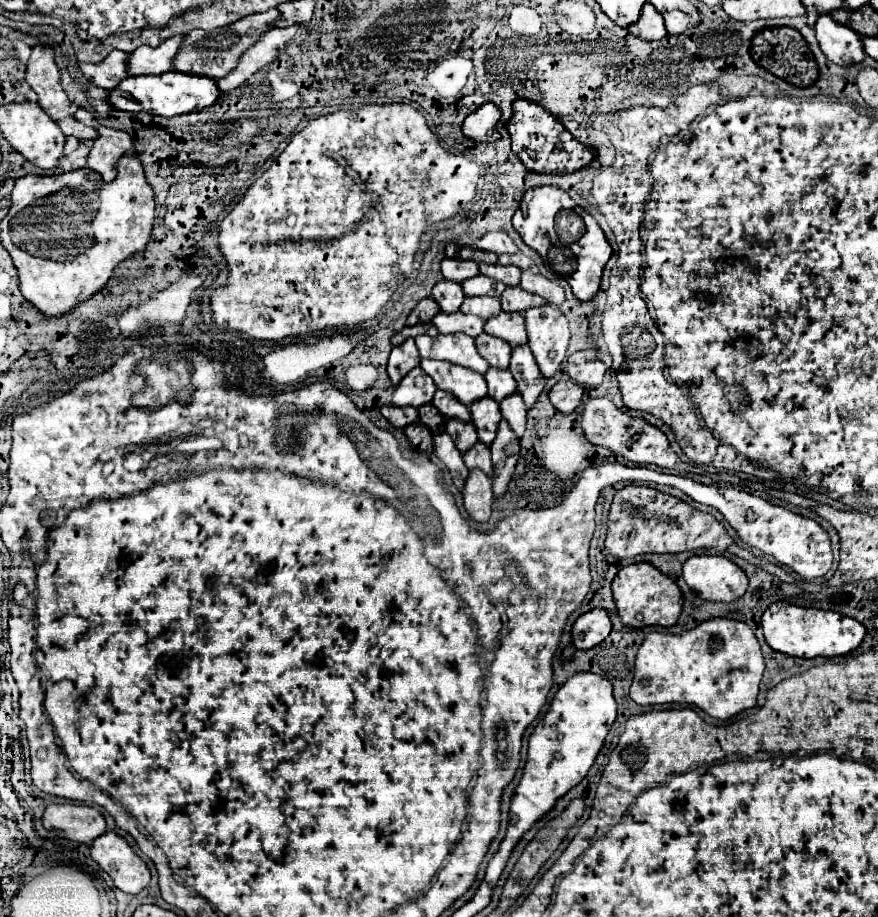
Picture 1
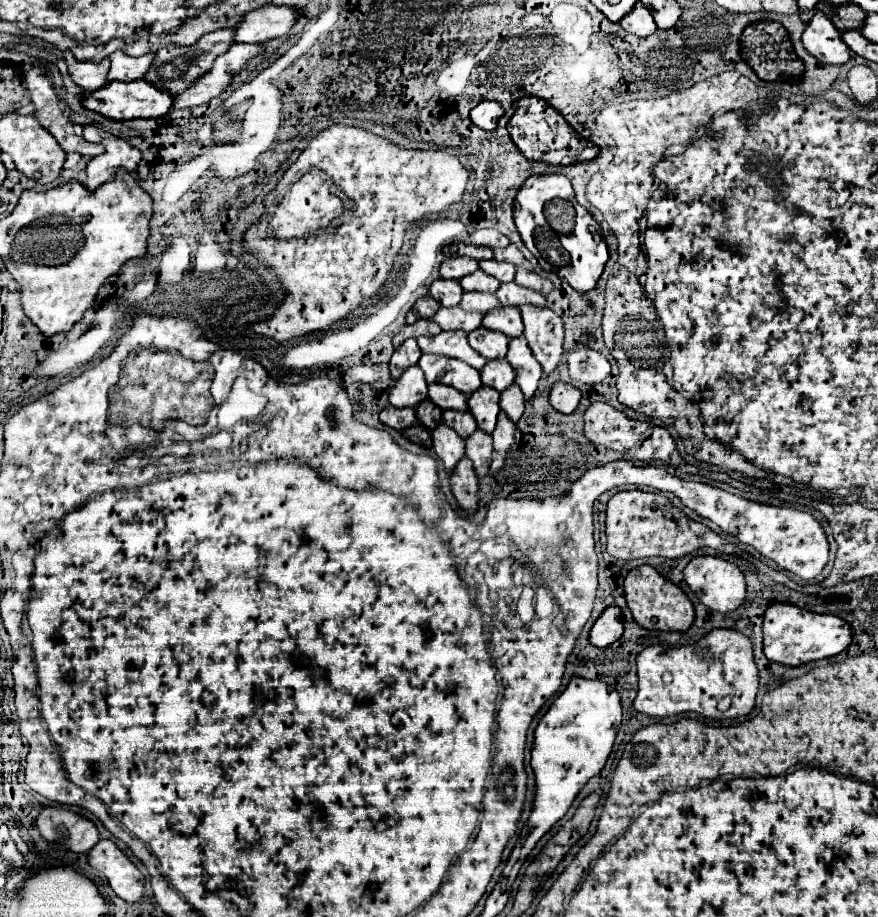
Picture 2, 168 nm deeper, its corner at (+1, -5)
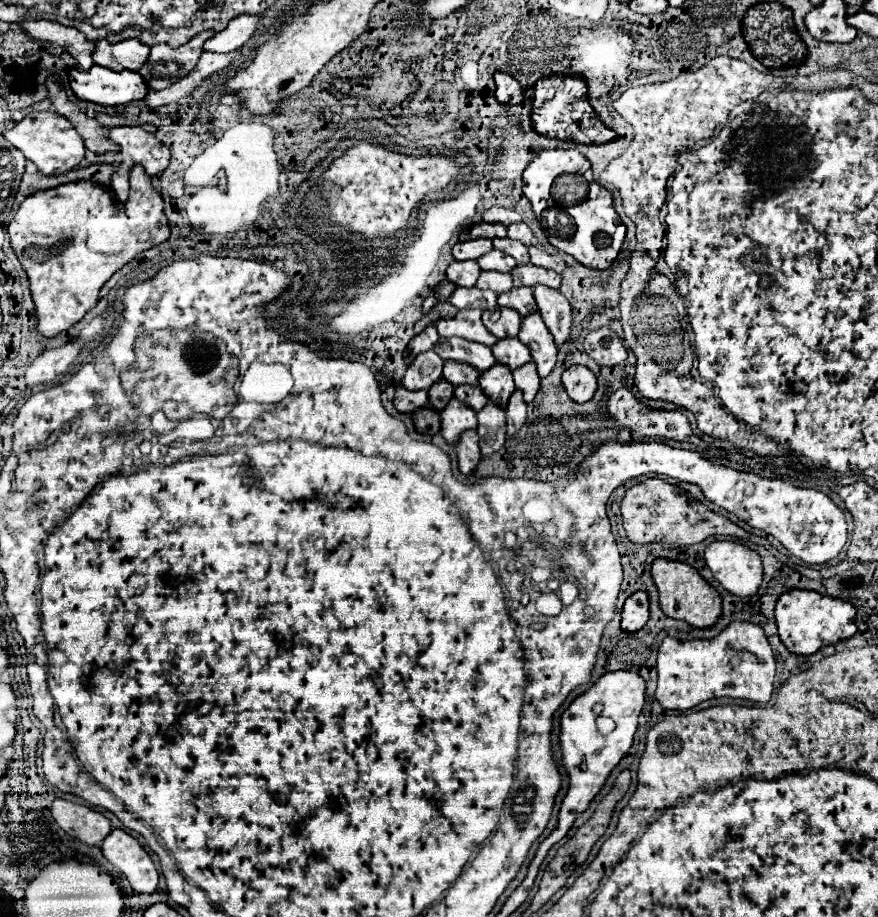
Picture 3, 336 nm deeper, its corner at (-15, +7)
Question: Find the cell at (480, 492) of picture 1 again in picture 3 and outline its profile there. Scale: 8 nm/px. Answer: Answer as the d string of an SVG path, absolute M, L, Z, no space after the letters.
M472 429L468 433L462 433L460 441L456 441L454 445L454 451L458 455L458 469L464 475L470 475L482 457L480 447L478 447L478 435Z

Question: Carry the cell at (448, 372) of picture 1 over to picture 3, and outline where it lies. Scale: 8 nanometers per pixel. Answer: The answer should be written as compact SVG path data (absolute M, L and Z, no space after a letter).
M460 337L440 339L434 345L434 351L442 359L462 361L462 363L468 363L468 365L476 367L478 371L486 371L486 369L490 369L496 363L490 347L486 347L482 343L472 343L468 339L460 339Z

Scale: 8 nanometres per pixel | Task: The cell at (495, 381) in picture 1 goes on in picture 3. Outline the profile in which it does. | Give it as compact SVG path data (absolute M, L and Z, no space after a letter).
M506 337L506 339L500 339L494 347L492 347L492 353L496 357L498 363L504 363L508 365L510 369L518 369L522 367L524 363L532 361L530 357L530 349L518 341L518 337Z

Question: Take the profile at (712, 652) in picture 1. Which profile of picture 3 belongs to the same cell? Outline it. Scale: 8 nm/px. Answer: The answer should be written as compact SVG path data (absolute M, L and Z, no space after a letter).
M734 621L714 639L678 641L666 637L658 651L658 689L656 699L664 709L686 711L708 699L732 697L768 703L772 697L772 683L776 675L776 661L764 629Z

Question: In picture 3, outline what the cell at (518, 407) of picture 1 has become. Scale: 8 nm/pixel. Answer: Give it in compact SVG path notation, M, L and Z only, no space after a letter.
M530 361L524 367L514 369L512 373L514 373L516 387L524 393L524 401L530 403L534 399L534 395L538 393L538 389L540 389L540 377L536 373L536 365Z

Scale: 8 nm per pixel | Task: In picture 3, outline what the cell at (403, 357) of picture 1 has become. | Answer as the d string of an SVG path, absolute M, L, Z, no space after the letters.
M428 325L420 335L416 335L410 343L408 343L408 351L406 351L406 361L410 363L416 355L430 351L438 341L438 331L436 325Z

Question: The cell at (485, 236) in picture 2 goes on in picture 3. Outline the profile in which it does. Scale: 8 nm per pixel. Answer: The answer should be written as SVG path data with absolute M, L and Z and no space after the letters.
M490 207L482 213L482 219L486 223L504 223L504 225L512 225L512 223L518 223L520 221L520 215L514 211L514 209L506 209L506 207Z

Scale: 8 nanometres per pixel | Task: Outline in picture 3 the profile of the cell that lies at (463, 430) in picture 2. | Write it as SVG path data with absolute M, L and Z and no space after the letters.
M458 385L454 389L454 397L458 401L470 405L474 411L480 411L486 405L486 401L488 401L484 391L480 387L476 387L476 385Z

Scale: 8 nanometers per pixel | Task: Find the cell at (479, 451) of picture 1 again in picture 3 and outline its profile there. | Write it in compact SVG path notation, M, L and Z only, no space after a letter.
M488 401L484 409L476 413L478 417L478 437L480 437L480 449L482 455L492 455L496 453L504 441L506 441L506 417L504 409L500 409L496 403Z

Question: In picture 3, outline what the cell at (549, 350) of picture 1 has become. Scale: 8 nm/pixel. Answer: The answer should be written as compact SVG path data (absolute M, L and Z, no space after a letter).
M536 285L534 287L534 297L538 311L548 327L548 331L554 335L556 345L562 345L568 335L570 335L570 325L572 325L572 307L566 301L566 297L552 287L546 285Z

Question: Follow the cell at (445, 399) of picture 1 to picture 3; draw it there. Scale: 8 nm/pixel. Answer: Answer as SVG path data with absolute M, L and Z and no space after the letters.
M444 361L444 371L446 371L446 381L456 385L478 385L478 377L480 371L468 363L460 363L460 361Z

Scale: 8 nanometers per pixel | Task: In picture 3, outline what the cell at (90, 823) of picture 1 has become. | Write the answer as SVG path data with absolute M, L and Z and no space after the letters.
M56 799L52 803L52 817L56 819L56 823L72 837L80 839L86 845L100 845L108 833L112 831L110 821L84 805L72 803L72 801L64 801L64 799Z

